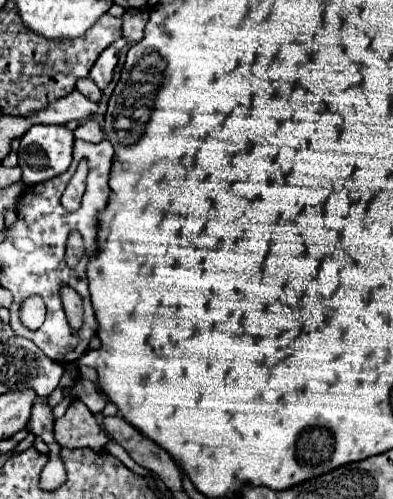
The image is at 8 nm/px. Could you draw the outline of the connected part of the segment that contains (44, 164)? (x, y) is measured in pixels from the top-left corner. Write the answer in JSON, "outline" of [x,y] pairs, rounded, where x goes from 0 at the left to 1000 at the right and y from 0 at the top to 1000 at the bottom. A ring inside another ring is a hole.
{"outline":[[[92,248],[81,253],[51,281],[46,297],[46,329],[56,337],[56,361],[61,369],[102,369],[127,357],[142,357],[148,349],[163,349],[183,325],[183,285],[188,273],[168,253],[117,253]]]}

